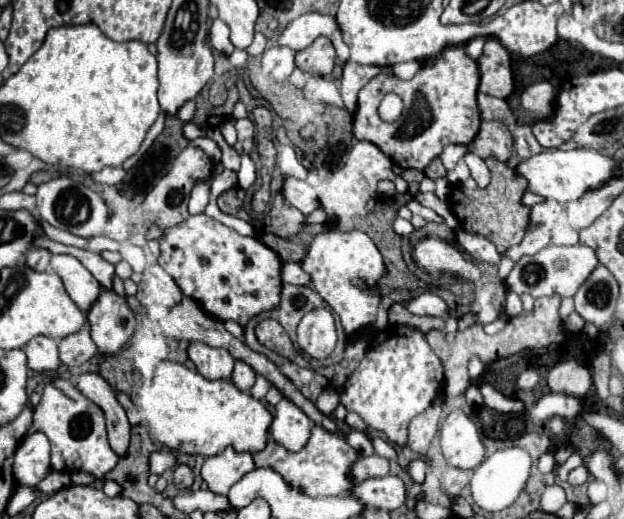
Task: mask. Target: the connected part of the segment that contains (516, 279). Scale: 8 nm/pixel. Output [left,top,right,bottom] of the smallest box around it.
[505,245,597,297]

